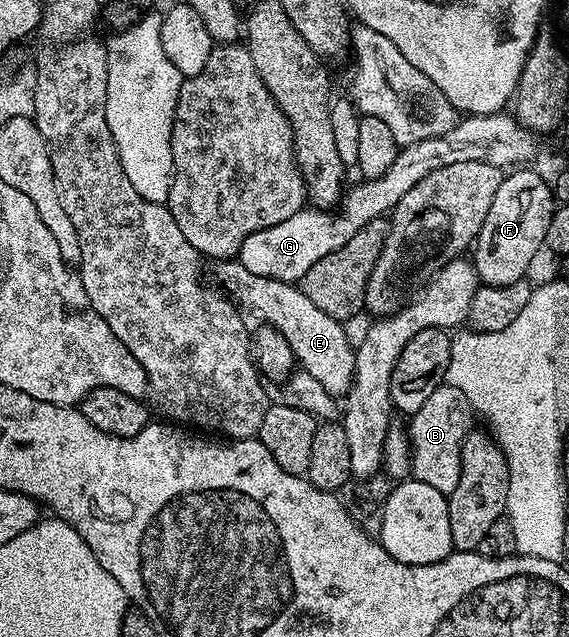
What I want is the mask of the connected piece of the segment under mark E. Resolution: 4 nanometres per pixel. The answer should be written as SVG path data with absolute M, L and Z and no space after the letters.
M231 258L213 265L214 276L219 280L221 291L238 306L247 321L255 325L270 324L279 332L294 351L294 359L301 371L312 374L324 390L338 398L350 391L354 382L355 345L350 345L343 325L336 318L324 314L308 294L302 292L297 283L269 280L260 274L252 274L237 259Z

